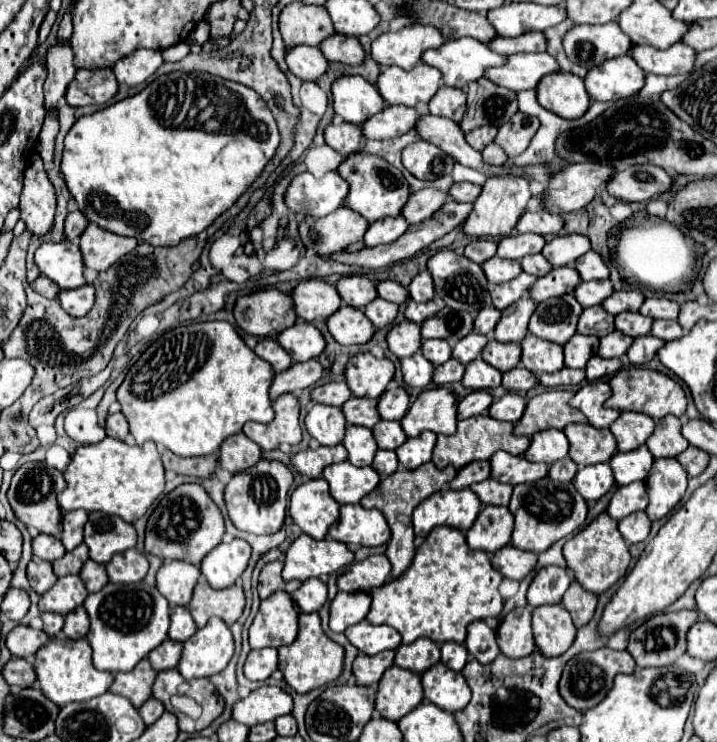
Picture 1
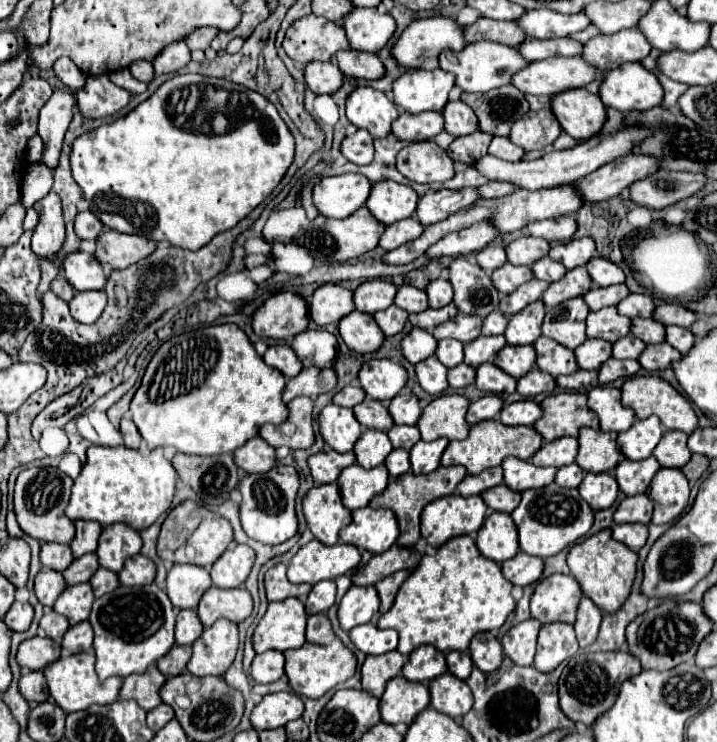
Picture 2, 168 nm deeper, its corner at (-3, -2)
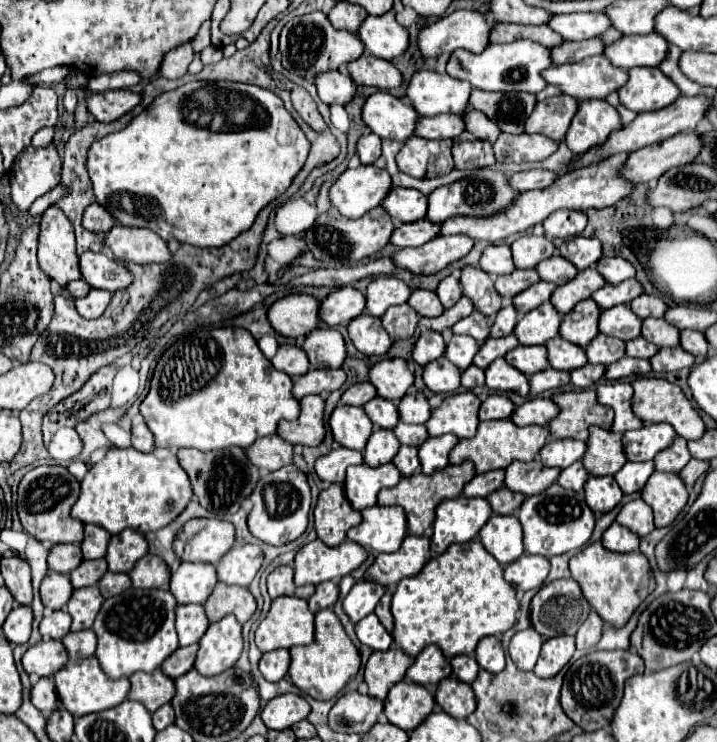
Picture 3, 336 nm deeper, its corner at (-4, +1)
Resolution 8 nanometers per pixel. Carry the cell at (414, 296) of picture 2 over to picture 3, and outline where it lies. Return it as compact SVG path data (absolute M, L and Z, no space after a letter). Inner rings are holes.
M421 288L413 290L411 296L409 296L409 300L407 300L407 304L409 304L419 316L427 316L427 318L439 316L439 314L443 312L443 306L441 306L437 294L431 292L431 290L421 290Z

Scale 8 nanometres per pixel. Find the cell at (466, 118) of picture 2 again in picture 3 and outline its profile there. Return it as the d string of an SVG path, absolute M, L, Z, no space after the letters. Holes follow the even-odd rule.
M467 110L463 112L463 122L465 122L465 130L471 132L473 136L477 138L483 138L483 140L489 140L491 144L497 140L499 136L499 128L497 124L493 124L493 120L485 118L485 114L481 114L479 110Z

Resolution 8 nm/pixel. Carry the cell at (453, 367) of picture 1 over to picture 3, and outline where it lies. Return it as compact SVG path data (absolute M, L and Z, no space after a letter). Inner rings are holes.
M471 364L469 368L465 368L465 370L461 372L461 386L463 386L463 388L471 390L471 388L483 386L483 384L485 384L485 374L483 374L481 368L477 368L477 366Z

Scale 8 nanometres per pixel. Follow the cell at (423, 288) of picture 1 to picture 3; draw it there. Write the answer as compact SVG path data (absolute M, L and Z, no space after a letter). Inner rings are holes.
M447 276L447 278L443 278L439 282L435 292L437 292L443 308L451 308L461 298L461 284L459 284L459 280L455 276Z

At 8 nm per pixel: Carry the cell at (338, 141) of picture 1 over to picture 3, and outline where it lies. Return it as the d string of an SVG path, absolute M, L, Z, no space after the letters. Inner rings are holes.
M369 132L363 134L357 142L357 154L361 158L361 164L373 164L377 156L381 156L381 146L379 146L379 136Z

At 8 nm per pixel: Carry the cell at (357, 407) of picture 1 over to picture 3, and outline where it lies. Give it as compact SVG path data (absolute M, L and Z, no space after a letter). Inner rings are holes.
M375 396L373 400L369 400L363 406L363 410L369 416L369 420L373 422L373 426L377 426L377 428L395 428L395 424L399 422L397 406L391 400Z

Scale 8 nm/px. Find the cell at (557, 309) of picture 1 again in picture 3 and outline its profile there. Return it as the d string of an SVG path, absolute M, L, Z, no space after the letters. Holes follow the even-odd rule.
M589 298L581 300L571 312L563 316L563 322L559 326L559 336L567 342L573 342L581 348L585 348L597 334L597 320L599 320L601 308Z

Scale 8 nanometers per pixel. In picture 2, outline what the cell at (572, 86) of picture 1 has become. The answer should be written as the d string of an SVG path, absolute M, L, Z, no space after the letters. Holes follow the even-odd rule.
M572 89L552 99L562 129L576 141L584 141L602 131L606 123L606 107L598 95L586 89Z

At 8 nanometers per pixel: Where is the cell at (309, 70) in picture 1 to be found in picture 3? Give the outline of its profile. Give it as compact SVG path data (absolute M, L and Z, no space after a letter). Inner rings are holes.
M331 70L321 72L321 76L315 76L317 94L325 104L347 104L355 94L355 84L343 70Z

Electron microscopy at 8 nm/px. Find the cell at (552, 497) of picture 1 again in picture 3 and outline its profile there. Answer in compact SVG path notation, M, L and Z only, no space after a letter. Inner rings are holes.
M557 482L551 484L545 492L525 498L525 502L519 508L517 518L523 526L525 552L541 554L545 558L583 548L587 544L587 540L591 538L591 532L595 526L595 516L593 516L591 508L587 506L583 492L565 490Z

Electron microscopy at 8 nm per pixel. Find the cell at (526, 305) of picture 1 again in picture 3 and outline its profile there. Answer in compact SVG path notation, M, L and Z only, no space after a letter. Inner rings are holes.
M551 302L541 304L539 308L533 308L527 312L515 326L513 334L519 340L519 344L531 346L531 344L545 344L547 340L555 338L559 334L561 316L553 308Z

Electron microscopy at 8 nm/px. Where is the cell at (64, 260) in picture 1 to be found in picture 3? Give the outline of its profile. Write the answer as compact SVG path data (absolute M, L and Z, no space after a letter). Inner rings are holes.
M83 252L79 256L79 266L81 266L81 276L91 288L101 288L107 292L115 292L121 288L127 288L131 284L131 274L129 270L107 258L101 252Z

